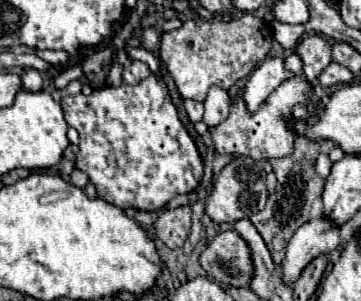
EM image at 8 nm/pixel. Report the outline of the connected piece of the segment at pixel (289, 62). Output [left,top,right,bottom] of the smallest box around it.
[283,53,301,77]

